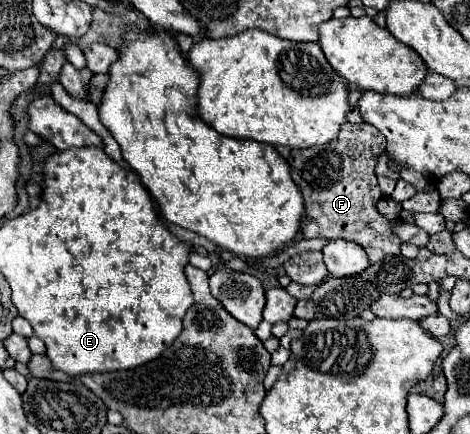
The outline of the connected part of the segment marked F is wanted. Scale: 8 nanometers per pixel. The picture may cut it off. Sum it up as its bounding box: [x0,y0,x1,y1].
[287,123,401,255]

